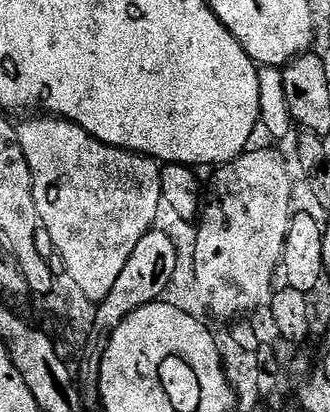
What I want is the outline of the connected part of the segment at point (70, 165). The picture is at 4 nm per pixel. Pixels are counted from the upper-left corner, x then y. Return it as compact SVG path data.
M32 116L29 118L32 118L29 122L19 123L16 135L18 136L18 144L22 144L26 164L30 168L39 225L49 230L55 253L64 265L64 273L70 275L79 288L82 288L83 295L88 297L92 303L99 304L104 301L106 296L110 296L110 288L114 288L114 283L117 282L118 275L122 273L122 268L126 268L126 260L130 260L130 252L134 252L138 240L142 240L142 236L146 236L146 232L157 225L156 217L160 214L160 194L164 197L165 204L178 217L195 219L202 209L202 178L200 182L199 176L196 175L199 173L191 166L183 166L177 162L161 165L155 158L148 158L144 154L135 154L132 150L120 150L117 146L107 146L104 142L99 142L90 132L86 132L78 124L67 122L65 118L59 116Z

